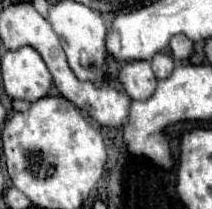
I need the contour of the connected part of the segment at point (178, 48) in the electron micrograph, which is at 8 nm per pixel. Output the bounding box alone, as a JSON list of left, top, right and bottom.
[169,34,193,60]

